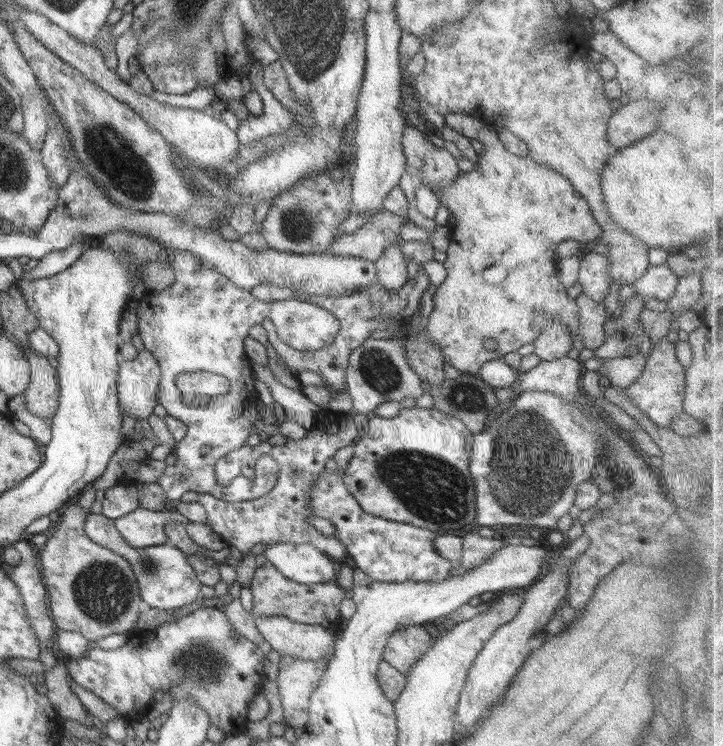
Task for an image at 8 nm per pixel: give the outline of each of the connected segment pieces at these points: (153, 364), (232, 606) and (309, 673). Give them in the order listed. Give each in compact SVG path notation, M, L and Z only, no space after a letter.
M142 350L135 359L120 361L118 367L118 402L123 414L147 419L159 403L161 368L156 357Z
M240 597L231 600L220 608L226 613L226 617L236 633L240 632L239 635L254 642L263 650L264 654L268 655L268 652L272 652L273 648L270 643L262 636L260 630L256 628L256 622L254 622L254 616L252 616L251 611L246 611L242 607Z
M288 654L281 655L275 682L278 685L287 726L300 728L308 723L308 706L321 684L321 677L327 671L327 661L326 657L318 661L307 661Z

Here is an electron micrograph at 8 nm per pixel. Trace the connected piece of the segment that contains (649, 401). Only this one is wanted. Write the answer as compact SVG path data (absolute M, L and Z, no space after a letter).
M662 338L658 344L652 346L646 357L645 368L640 378L626 388L626 398L634 402L636 408L646 412L656 426L669 427L672 419L684 410L686 367L680 363L676 356L675 344L667 338Z

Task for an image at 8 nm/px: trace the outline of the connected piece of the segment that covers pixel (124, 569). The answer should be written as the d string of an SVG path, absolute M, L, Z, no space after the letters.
M79 504L71 505L64 511L62 520L52 524L54 532L50 532L50 538L45 543L46 547L40 550L40 564L43 568L42 576L50 598L54 624L58 629L78 632L94 643L110 634L129 634L134 630L144 602L140 596L140 587L132 571L132 565L118 553L96 544L84 533L84 522L89 513Z

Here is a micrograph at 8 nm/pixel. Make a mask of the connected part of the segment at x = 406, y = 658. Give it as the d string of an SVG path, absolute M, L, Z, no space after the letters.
M400 627L388 637L383 650L383 659L400 673L406 674L412 665L428 652L433 641L432 636L424 627Z

